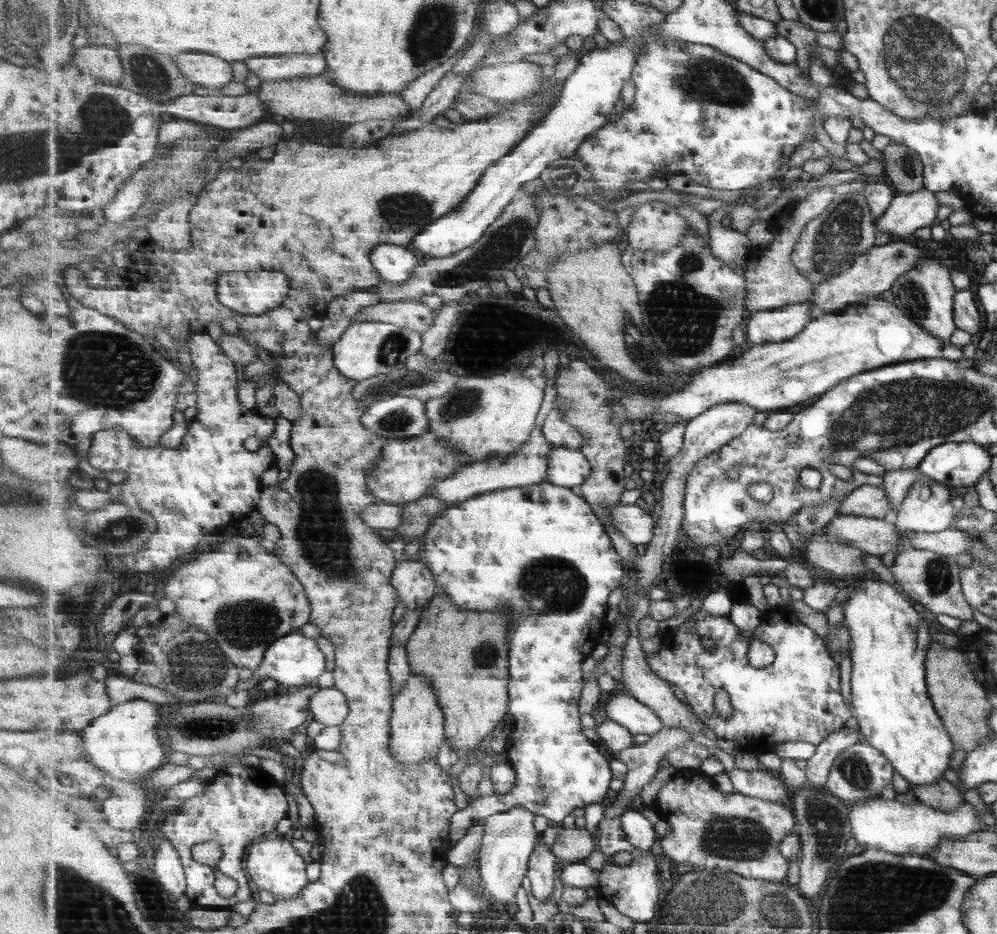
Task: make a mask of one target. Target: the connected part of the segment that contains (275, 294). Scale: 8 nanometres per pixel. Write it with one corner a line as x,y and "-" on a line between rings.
229,271
221,274
218,281
217,296
231,312
257,316
267,314
279,308
288,298
291,290
290,278
284,272
262,271

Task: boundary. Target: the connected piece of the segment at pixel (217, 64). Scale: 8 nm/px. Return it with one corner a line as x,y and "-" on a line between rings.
186,53
174,60
185,78
211,92
235,80
235,72
230,62
211,54

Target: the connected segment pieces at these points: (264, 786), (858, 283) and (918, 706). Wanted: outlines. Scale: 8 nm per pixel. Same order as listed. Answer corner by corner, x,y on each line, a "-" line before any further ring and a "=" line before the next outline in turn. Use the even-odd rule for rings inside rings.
235,763
227,770
219,770
214,778
206,782
204,793
183,800
177,807
177,813
167,816
163,824
164,836
169,839
181,857
187,877
188,887
186,896
194,906
229,909
239,902
255,897
243,870
245,848
259,841
259,836
277,830
277,824
287,818
289,800
282,785
264,772
-
206,842
218,842
223,851
217,866
207,866
198,863
192,855
193,847
-
215,874
223,874
238,882
238,889
232,897
223,898
215,890
=
893,239
882,245
872,245
863,254
853,260
851,266
841,274
825,280
814,288
815,296
812,299
815,314
823,316
847,309
852,304
877,299
879,295
890,288
891,283
898,274
905,273
917,261
927,260
923,258
920,250
909,242
=
876,575
872,578
857,578
855,584
857,588
850,594
850,597
843,602
843,606
845,610
844,624
849,628
849,632
851,632
852,650
850,651
850,661
852,662
852,669
850,673
850,705
853,707
853,715
856,718
857,731
861,735
862,741
869,743
869,746
875,747
875,750
878,750
887,759
887,762
890,762
894,770
893,774
897,774
905,779
911,789
915,786
933,784
935,781
943,778
943,773
947,771
949,758
951,758
951,752
953,752
953,742
947,730
942,725
942,719
939,718
938,714
935,714
936,710
933,710
934,706
931,706
931,700
927,698
925,656
927,645
929,645
929,632
927,632
929,626
927,626
927,622
923,620
922,616
917,614
917,612
907,604
907,600
903,600
893,587
890,587
886,583
881,583

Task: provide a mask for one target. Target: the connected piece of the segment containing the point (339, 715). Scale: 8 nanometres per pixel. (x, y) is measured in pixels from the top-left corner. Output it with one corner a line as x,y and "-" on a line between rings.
335,686
319,689
310,700
311,718
323,726
341,726
349,711
348,697

